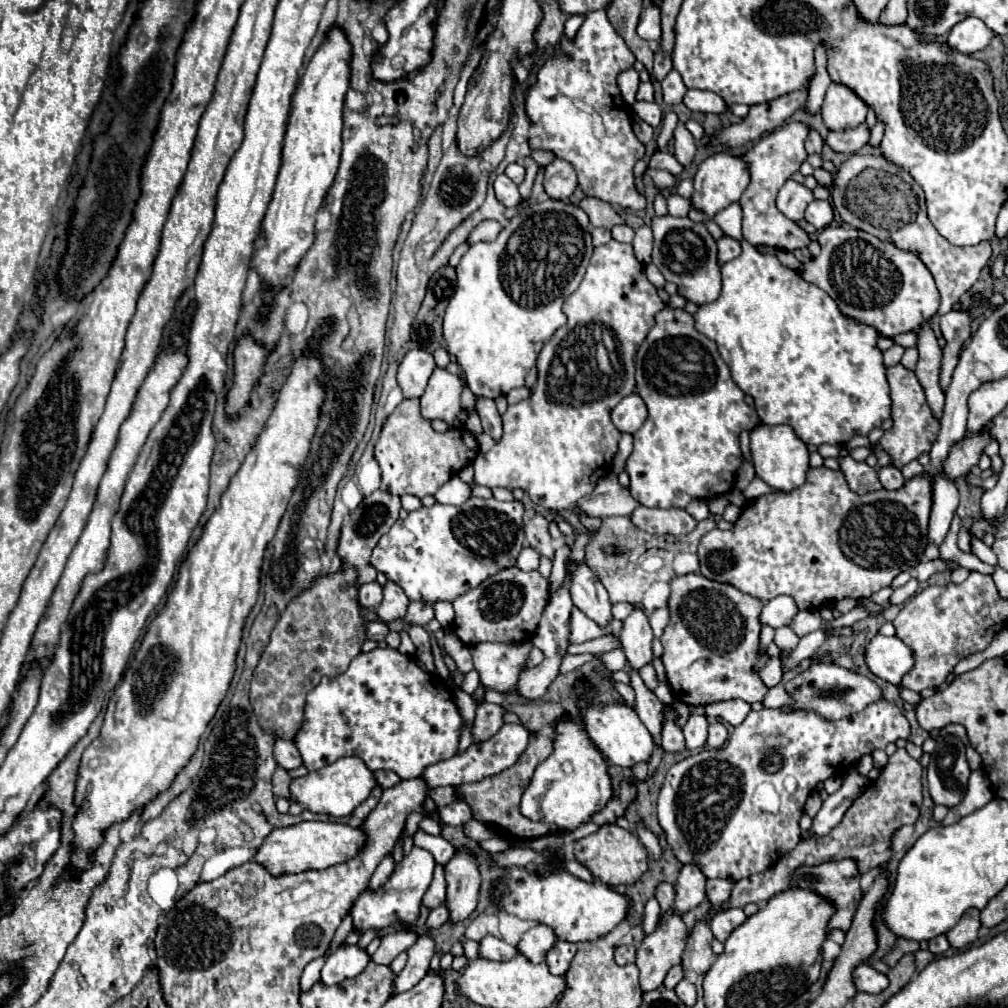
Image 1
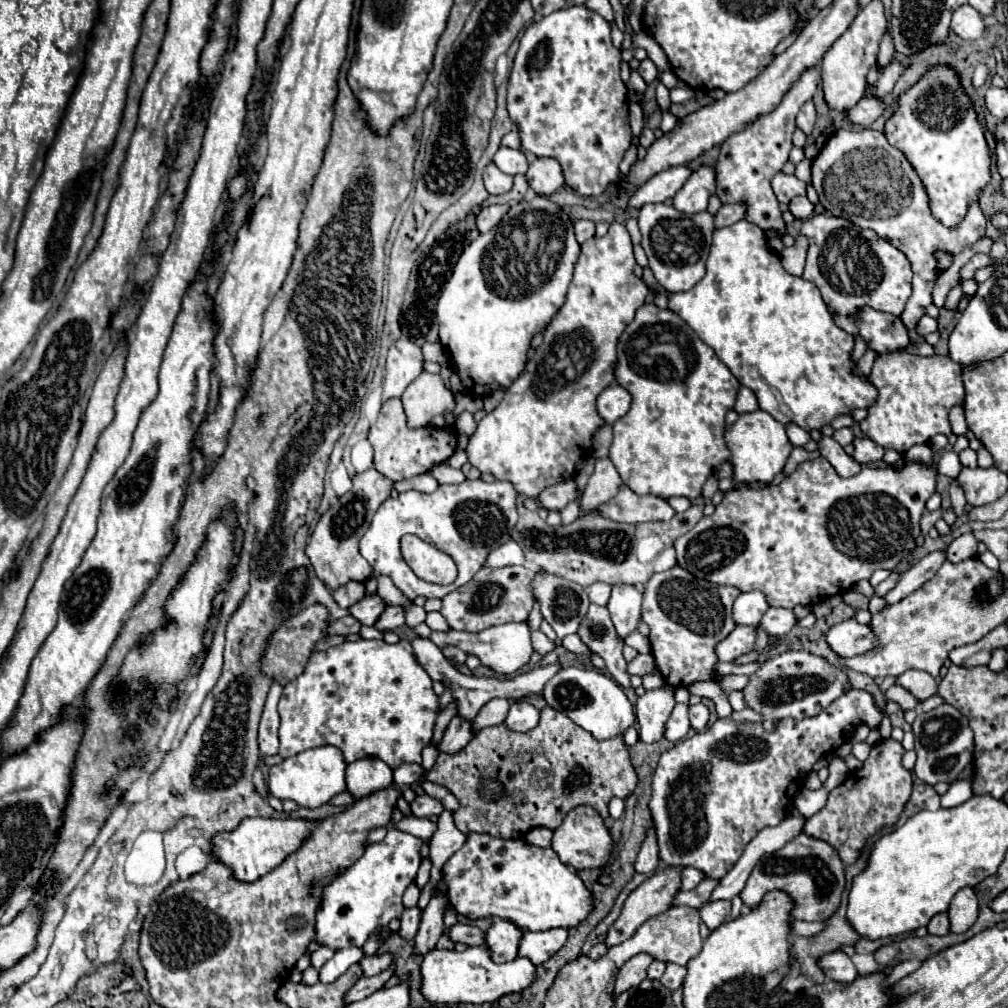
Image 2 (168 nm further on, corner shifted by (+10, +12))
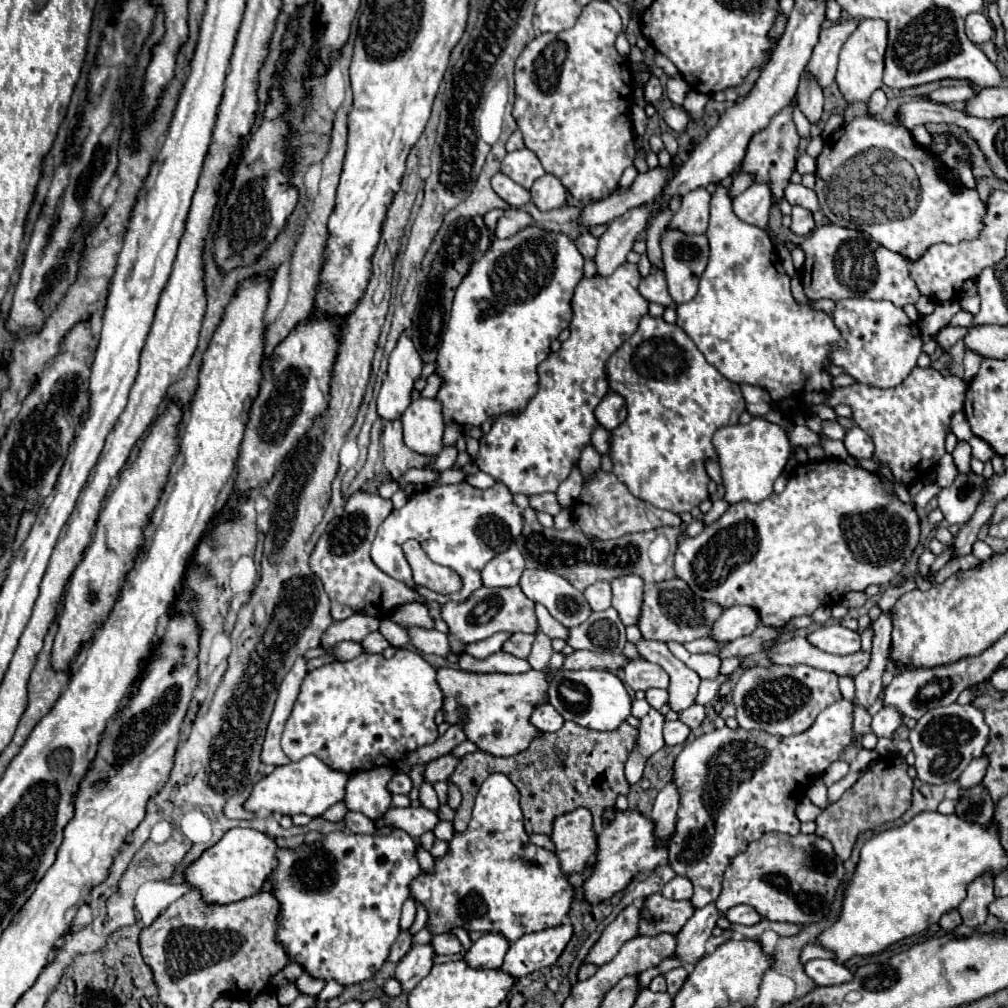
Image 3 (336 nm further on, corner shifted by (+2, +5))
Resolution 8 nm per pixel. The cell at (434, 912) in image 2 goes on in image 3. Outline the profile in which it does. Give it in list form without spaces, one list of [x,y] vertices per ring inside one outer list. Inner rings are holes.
[[[432,943],[414,945],[408,955],[396,967],[396,979],[402,983],[404,991],[412,991],[434,967],[434,947]]]

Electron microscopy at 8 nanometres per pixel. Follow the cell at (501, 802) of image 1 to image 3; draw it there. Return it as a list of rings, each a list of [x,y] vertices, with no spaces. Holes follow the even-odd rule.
[[[564,721],[564,725],[554,733],[542,733],[532,739],[530,747],[512,757],[496,757],[484,751],[476,751],[464,755],[456,771],[450,775],[450,783],[454,783],[462,793],[462,805],[454,817],[454,831],[462,833],[468,827],[470,811],[474,807],[476,791],[480,783],[490,773],[504,773],[518,787],[524,813],[524,829],[528,835],[542,833],[552,835],[554,819],[570,813],[578,807],[586,807],[594,815],[594,831],[600,835],[604,831],[602,815],[604,811],[612,811],[616,807],[618,795],[630,793],[630,783],[624,777],[624,763],[632,747],[636,745],[638,729],[622,723],[616,731],[588,731],[584,727],[576,727],[572,721]]]

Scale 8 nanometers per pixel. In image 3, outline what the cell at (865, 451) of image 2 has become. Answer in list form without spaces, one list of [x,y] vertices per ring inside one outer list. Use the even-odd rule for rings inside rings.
[[[860,427],[846,431],[846,449],[856,459],[874,457],[874,443],[872,443],[872,439],[868,439],[868,435],[864,431],[860,431]]]

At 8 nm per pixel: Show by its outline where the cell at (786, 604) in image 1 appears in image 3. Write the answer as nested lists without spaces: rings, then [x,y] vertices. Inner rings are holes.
[[[736,605],[722,613],[722,617],[716,621],[716,627],[712,627],[712,639],[716,641],[734,641],[738,637],[744,637],[752,633],[760,623],[758,609],[750,605]]]

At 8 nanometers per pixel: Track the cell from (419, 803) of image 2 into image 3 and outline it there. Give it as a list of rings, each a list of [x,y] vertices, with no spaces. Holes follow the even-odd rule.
[[[406,807],[406,809],[390,809],[388,815],[384,815],[384,819],[378,819],[376,823],[402,829],[408,835],[412,835],[412,839],[418,839],[422,833],[432,831],[438,821],[440,821],[438,815],[426,807],[420,809]]]

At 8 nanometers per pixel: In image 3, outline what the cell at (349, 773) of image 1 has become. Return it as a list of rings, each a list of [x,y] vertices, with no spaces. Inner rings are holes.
[[[308,755],[296,763],[276,767],[270,775],[266,775],[262,781],[258,781],[252,789],[252,795],[244,803],[244,807],[254,813],[266,809],[272,813],[274,811],[282,813],[282,815],[304,813],[310,817],[318,817],[326,809],[330,809],[334,803],[344,799],[344,795],[346,795],[344,787],[346,787],[348,777],[350,777],[348,773],[332,769],[330,765],[320,761],[316,755]]]

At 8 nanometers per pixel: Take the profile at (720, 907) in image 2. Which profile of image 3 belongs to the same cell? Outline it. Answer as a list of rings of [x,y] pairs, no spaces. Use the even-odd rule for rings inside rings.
[[[736,905],[732,909],[728,909],[724,913],[724,917],[730,921],[730,923],[740,923],[740,925],[754,925],[760,921],[760,915],[756,915],[756,911],[748,905]]]

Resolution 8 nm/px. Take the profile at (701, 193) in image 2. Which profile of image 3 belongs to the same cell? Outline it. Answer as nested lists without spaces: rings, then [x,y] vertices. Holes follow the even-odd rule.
[[[696,189],[690,191],[688,195],[682,197],[682,205],[678,213],[672,217],[670,225],[678,227],[686,233],[704,233],[708,229],[710,221],[710,199],[712,195],[706,189]]]

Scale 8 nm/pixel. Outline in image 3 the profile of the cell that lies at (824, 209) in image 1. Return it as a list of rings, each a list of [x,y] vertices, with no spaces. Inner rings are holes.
[[[794,205],[792,207],[792,227],[790,227],[790,231],[796,233],[796,235],[808,235],[808,233],[814,231],[814,227],[816,225],[814,225],[812,211]]]

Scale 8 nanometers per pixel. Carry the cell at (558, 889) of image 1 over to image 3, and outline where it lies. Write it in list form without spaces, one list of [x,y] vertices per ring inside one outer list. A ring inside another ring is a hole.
[[[492,773],[476,795],[470,825],[464,833],[454,833],[450,851],[436,861],[434,875],[422,873],[412,883],[412,897],[428,909],[428,927],[432,933],[444,933],[452,927],[464,927],[466,931],[502,933],[508,941],[516,941],[524,935],[552,929],[562,925],[562,919],[570,913],[576,899],[576,891],[568,877],[560,869],[560,861],[552,851],[530,843],[520,811],[520,793],[512,781],[502,773]]]

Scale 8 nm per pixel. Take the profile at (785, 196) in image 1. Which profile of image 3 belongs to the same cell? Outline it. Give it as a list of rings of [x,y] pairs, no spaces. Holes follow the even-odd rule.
[[[790,183],[790,185],[786,187],[786,191],[784,191],[784,199],[786,199],[790,205],[800,205],[800,207],[812,211],[812,213],[820,209],[820,207],[818,207],[818,199],[816,199],[814,189],[804,187],[802,183],[800,183],[800,185]]]

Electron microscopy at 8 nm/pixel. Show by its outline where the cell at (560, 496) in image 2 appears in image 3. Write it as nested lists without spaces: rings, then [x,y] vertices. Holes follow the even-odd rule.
[[[540,493],[540,495],[532,495],[530,497],[530,507],[534,507],[536,511],[546,511],[550,515],[558,515],[560,513],[560,503],[556,499],[556,493]]]

